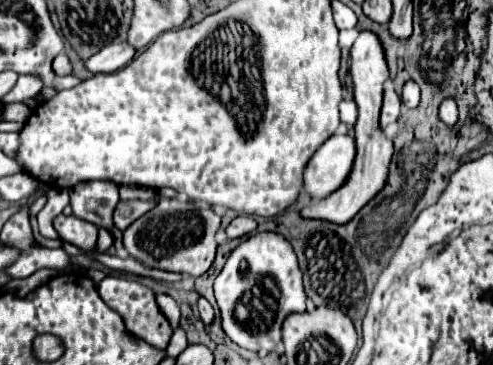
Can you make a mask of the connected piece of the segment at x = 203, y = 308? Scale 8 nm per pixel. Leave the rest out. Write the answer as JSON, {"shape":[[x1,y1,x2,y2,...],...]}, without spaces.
{"shape":[[202,296,198,298,198,314,200,314,200,318,202,318,204,324,210,324,212,318,214,318,214,310,212,310,212,306,210,306,208,300,202,298]]}

